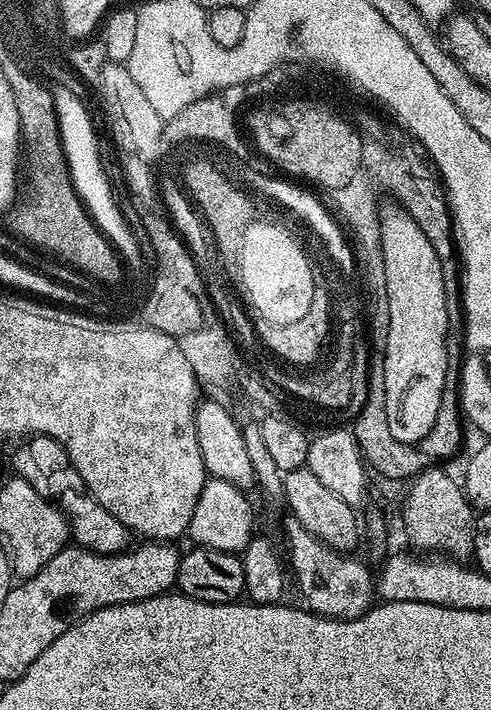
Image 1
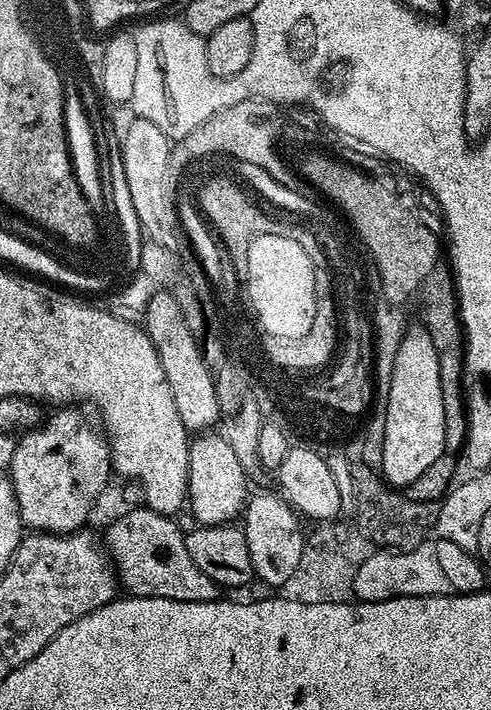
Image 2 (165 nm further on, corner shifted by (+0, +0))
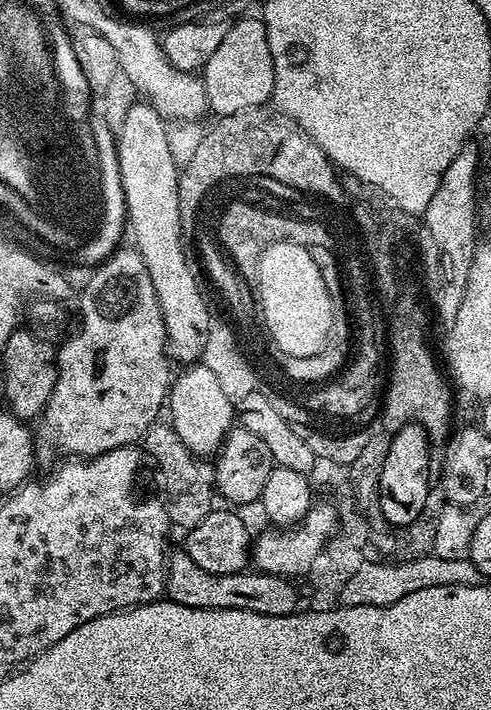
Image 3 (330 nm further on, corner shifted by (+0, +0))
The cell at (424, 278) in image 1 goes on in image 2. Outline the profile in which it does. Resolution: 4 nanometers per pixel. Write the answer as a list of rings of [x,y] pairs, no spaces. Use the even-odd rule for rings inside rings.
[[[409,327],[402,337],[393,362],[386,405],[385,436],[379,471],[397,490],[407,489],[438,458],[446,453],[446,409],[442,400],[439,358],[427,327]]]

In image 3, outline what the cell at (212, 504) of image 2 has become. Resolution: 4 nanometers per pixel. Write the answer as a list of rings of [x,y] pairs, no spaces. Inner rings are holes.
[[[197,362],[185,367],[183,371],[184,373],[181,376],[179,373],[170,385],[166,401],[167,415],[168,412],[172,415],[170,423],[173,430],[177,432],[178,437],[189,448],[193,456],[196,458],[202,458],[202,456],[215,457],[220,447],[224,445],[224,440],[227,438],[228,433],[234,427],[234,401],[231,396],[227,396],[225,391],[222,390],[222,385],[218,382],[217,375],[208,370],[205,364]]]

